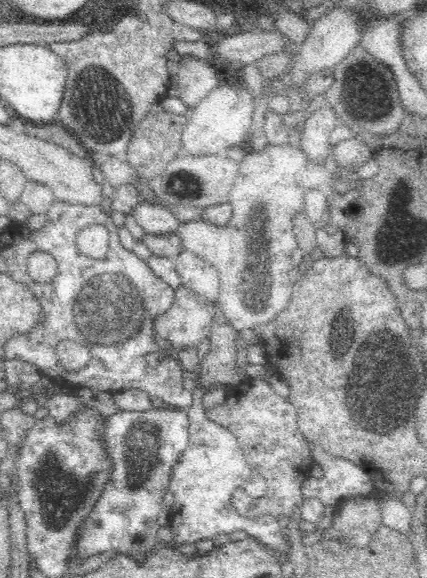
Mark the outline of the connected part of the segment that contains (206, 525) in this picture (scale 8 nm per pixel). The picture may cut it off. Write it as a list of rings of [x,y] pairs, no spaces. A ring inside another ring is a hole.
[[[194,399],[194,405],[186,408],[189,417],[189,444],[186,451],[180,455],[178,463],[172,469],[170,475],[169,492],[173,493],[174,503],[172,512],[174,516],[169,521],[169,528],[172,530],[172,541],[176,546],[197,543],[200,539],[212,539],[214,535],[228,535],[233,531],[246,531],[250,537],[259,541],[261,545],[267,546],[269,549],[276,551],[279,556],[288,557],[291,545],[284,538],[284,529],[278,525],[278,518],[272,515],[258,515],[255,517],[244,517],[238,514],[230,499],[235,489],[243,488],[246,491],[252,489],[262,489],[267,491],[266,483],[262,477],[258,477],[252,467],[246,463],[247,459],[242,451],[241,445],[238,443],[235,435],[228,429],[224,429],[221,425],[210,421],[206,415],[206,409],[200,405],[200,399]]]

